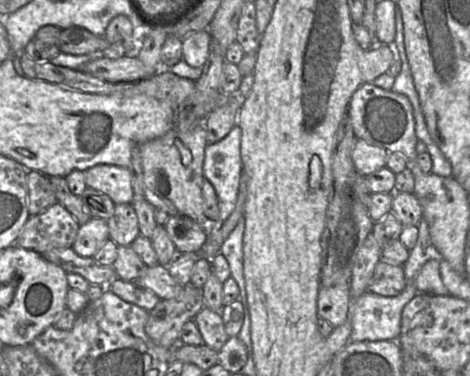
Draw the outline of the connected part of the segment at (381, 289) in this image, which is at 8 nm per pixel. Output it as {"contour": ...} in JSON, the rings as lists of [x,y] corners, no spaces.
{"contour":[[[381,259],[376,265],[368,290],[384,296],[396,296],[406,286],[404,268]]]}

